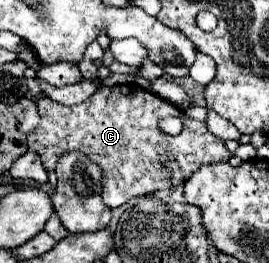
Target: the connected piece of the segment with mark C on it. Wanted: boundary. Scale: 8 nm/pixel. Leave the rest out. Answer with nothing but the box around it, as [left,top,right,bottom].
[27,84,233,208]

